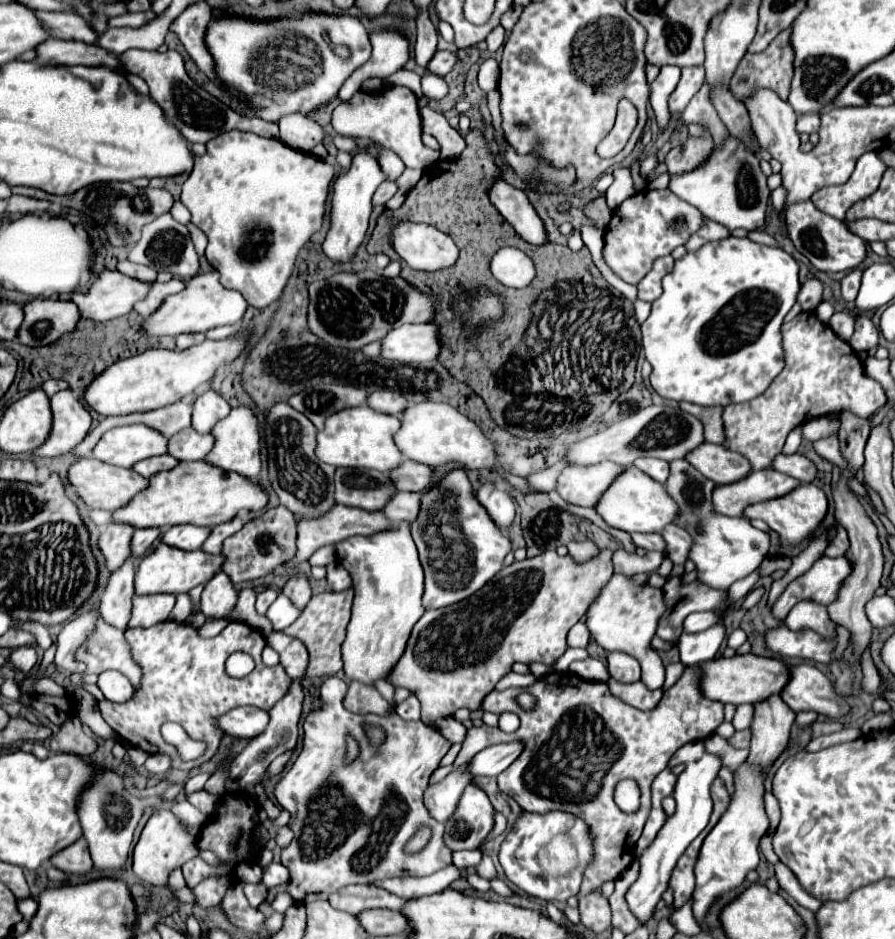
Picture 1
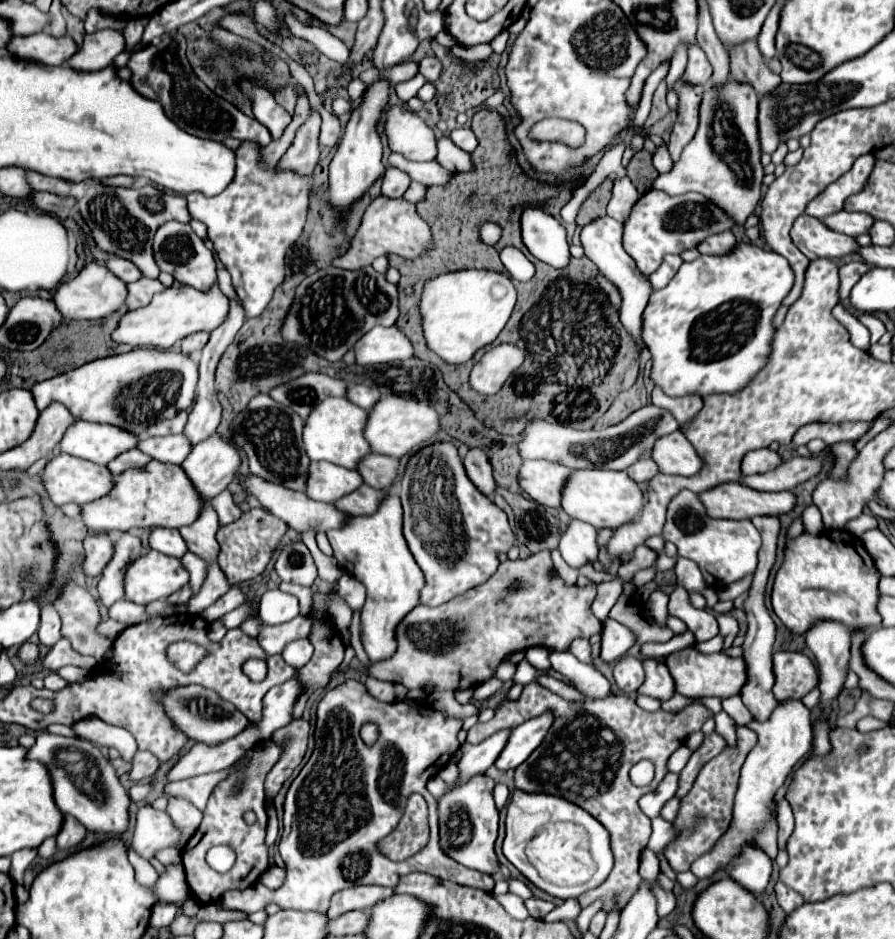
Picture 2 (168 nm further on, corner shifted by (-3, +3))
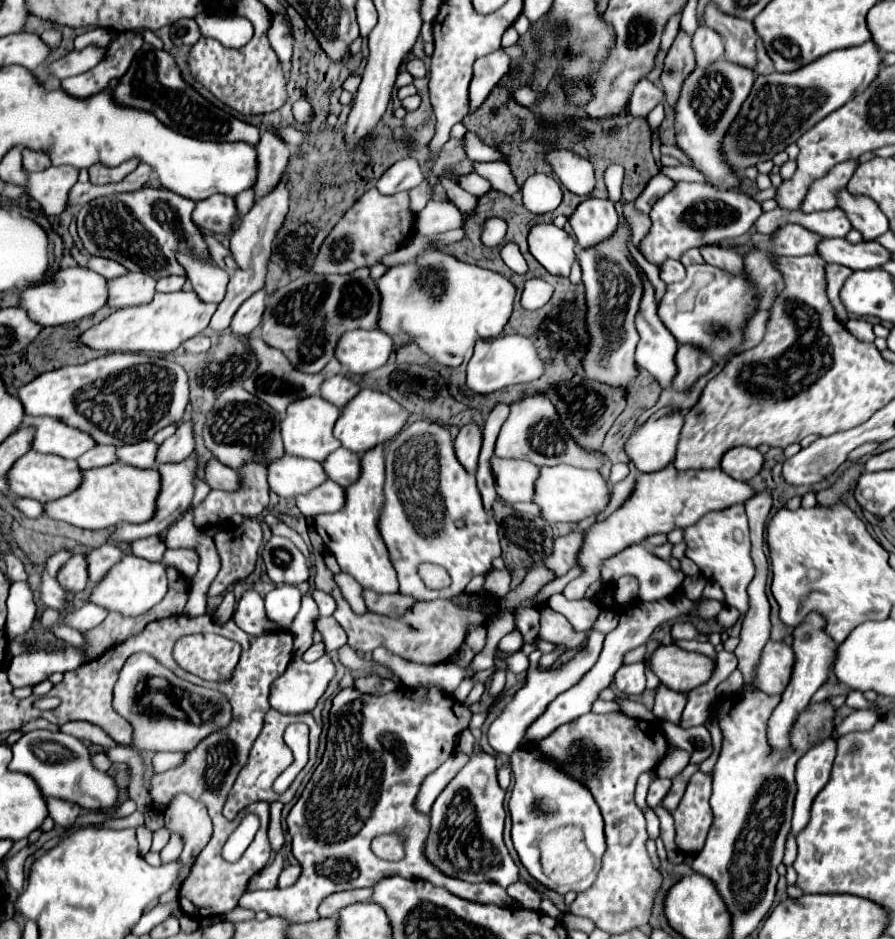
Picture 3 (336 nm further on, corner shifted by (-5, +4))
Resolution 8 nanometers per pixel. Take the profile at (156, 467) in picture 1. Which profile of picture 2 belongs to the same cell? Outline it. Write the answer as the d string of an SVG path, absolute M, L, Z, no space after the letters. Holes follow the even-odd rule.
M134 449L134 451L126 451L126 453L118 455L118 459L110 461L106 467L112 473L120 473L120 471L126 471L126 469L138 469L138 467L146 465L148 461L150 461L148 455L144 455L142 451L136 451Z

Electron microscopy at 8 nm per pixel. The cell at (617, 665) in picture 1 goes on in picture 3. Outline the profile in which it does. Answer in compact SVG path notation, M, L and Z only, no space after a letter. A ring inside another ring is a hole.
M644 662L620 666L620 670L614 676L614 682L622 694L642 694L642 690L646 688Z

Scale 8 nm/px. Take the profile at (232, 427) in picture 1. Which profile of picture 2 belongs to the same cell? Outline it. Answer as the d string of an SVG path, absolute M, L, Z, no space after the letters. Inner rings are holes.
M212 435L210 439L194 445L190 455L180 463L190 483L194 483L194 489L202 495L202 501L224 491L226 485L236 479L238 465L240 451L220 435Z

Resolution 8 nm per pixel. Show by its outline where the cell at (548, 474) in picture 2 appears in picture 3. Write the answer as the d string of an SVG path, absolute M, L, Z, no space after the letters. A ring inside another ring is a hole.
M494 456L492 468L496 476L496 492L504 502L532 502L540 474L536 464L526 460L500 460Z

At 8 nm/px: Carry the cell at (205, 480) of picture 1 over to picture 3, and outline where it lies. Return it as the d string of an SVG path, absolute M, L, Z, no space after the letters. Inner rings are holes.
M120 462L104 468L84 470L84 486L80 486L76 494L68 494L64 498L58 498L56 502L44 504L44 514L54 520L62 520L88 530L104 530L120 522L142 524L154 518L160 490L162 478L158 470L142 470Z

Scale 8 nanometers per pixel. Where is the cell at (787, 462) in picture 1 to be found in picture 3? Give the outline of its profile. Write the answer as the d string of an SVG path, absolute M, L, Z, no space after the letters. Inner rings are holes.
M740 446L740 448L732 448L728 450L728 454L724 454L722 458L722 470L726 474L730 474L736 480L750 480L754 478L762 466L764 466L764 456L760 454L760 450L756 448L748 448L748 446Z

